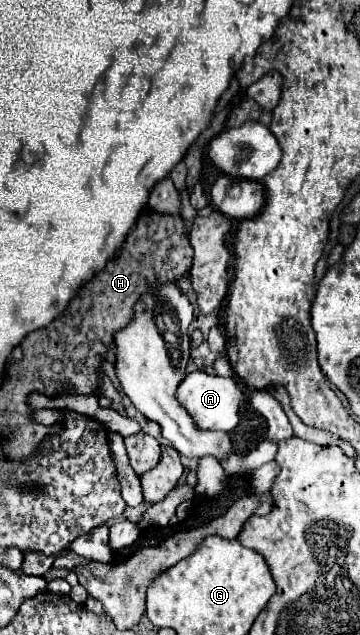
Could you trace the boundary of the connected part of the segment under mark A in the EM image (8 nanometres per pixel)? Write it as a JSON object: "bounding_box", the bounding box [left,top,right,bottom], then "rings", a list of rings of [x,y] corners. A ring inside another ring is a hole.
{"bounding_box":[177,371,247,431],"rings":[[[205,371],[189,373],[177,389],[177,399],[201,429],[213,429],[213,431],[235,429],[241,423],[247,407],[245,393],[241,391],[241,387],[233,377],[219,377]]]}

